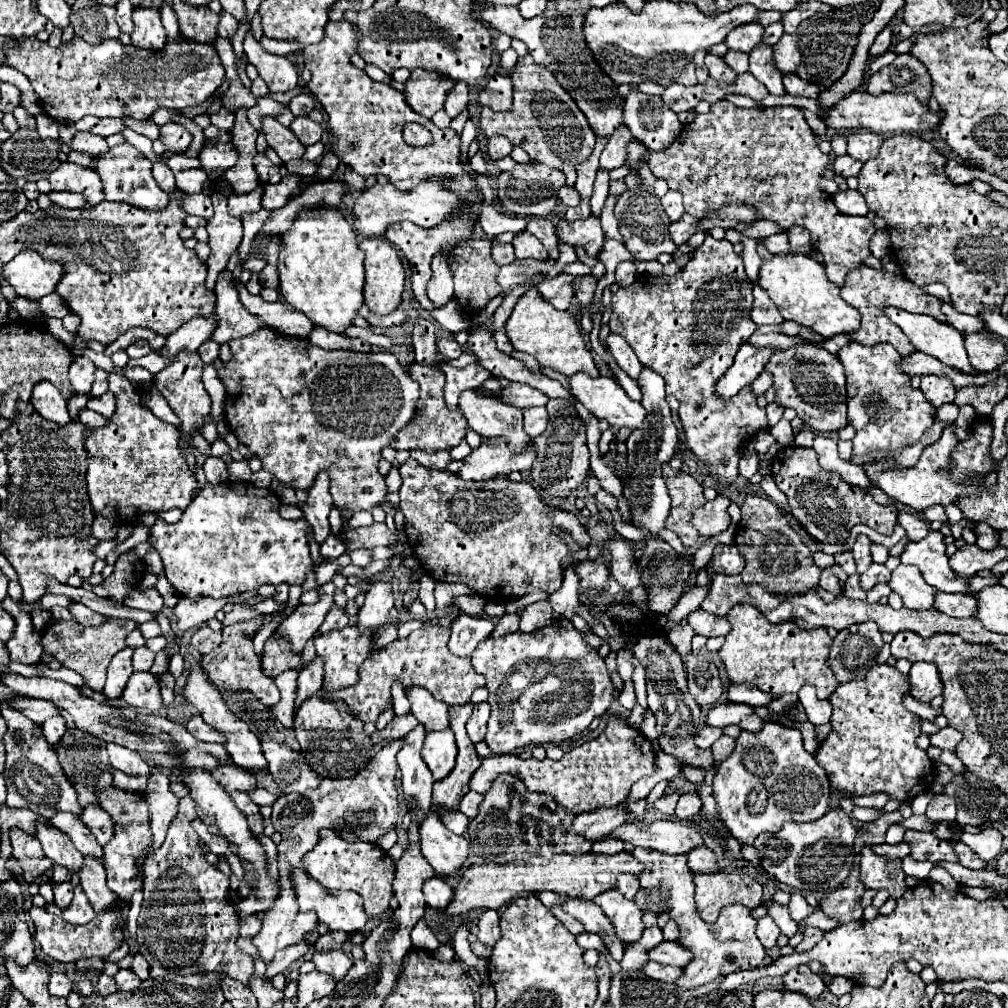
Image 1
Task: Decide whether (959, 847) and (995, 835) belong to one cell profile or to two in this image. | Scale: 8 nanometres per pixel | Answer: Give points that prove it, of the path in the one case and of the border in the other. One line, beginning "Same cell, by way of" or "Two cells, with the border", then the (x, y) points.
Two cells, with the border (961, 841), (964, 842), (967, 846), (969, 846), (969, 848), (975, 854), (977, 854), (977, 856), (981, 858), (981, 860), (984, 860), (987, 863)

